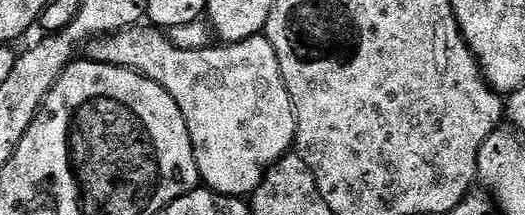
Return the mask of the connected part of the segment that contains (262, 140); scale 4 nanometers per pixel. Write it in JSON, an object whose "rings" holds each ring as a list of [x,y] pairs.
{"rings":[[[155,26],[144,27],[126,28],[122,32],[114,32],[111,36],[102,36],[91,41],[86,48],[86,51],[88,51],[86,52],[87,59],[95,60],[97,64],[129,68],[130,71],[137,72],[140,76],[145,76],[154,82],[158,82],[158,86],[162,86],[166,90],[166,94],[170,94],[170,98],[174,98],[174,102],[178,102],[178,110],[182,110],[182,118],[186,118],[186,130],[190,130],[190,142],[192,143],[194,158],[200,171],[203,187],[223,196],[235,196],[237,198],[251,197],[252,193],[255,192],[258,185],[262,182],[264,175],[267,174],[268,169],[273,168],[281,158],[289,155],[296,143],[296,115],[294,114],[294,106],[292,105],[290,94],[284,85],[282,70],[278,66],[278,54],[274,54],[274,46],[270,46],[267,36],[261,34],[259,36],[252,36],[249,40],[243,40],[237,44],[224,44],[219,46],[220,48],[209,46],[202,50],[178,50],[178,46],[174,46],[161,29]]]}

